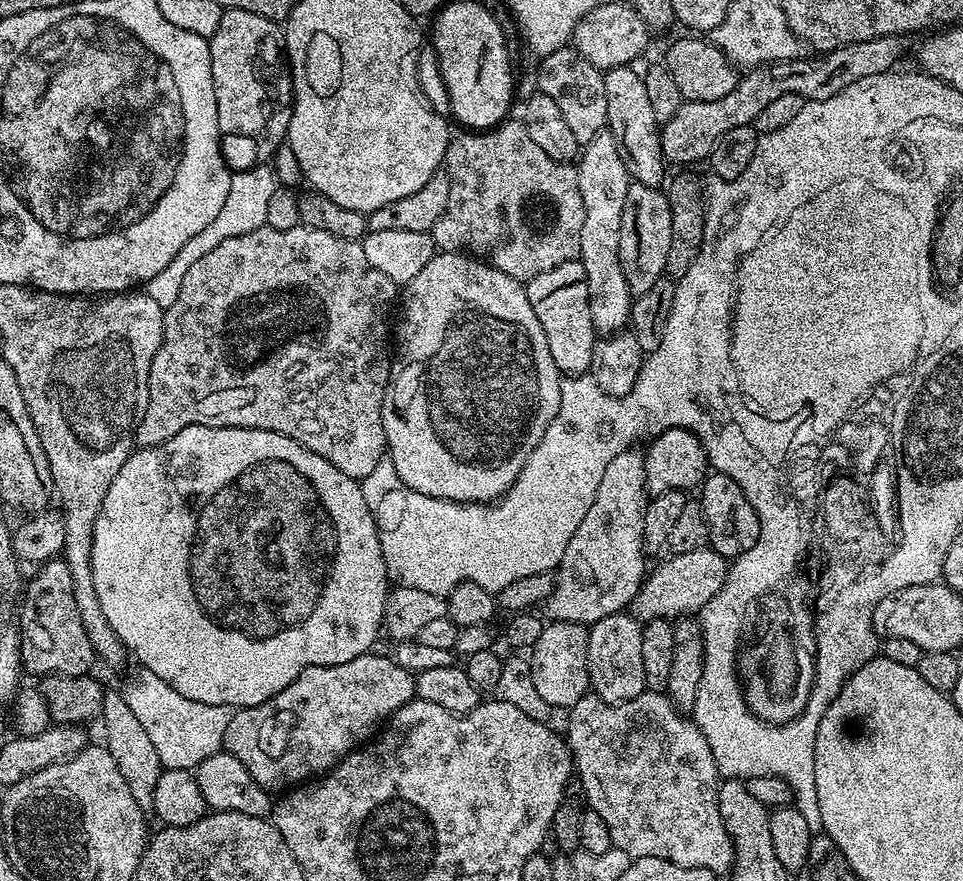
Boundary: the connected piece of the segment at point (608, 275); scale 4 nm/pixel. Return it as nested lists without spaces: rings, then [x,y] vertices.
[[[599,132],[589,144],[583,145],[576,164],[578,190],[582,190],[582,246],[579,262],[586,270],[586,286],[590,298],[590,318],[597,333],[611,334],[621,331],[632,315],[633,294],[626,286],[620,261],[620,235],[622,234],[622,206],[626,206],[626,190],[630,177],[622,162],[622,154],[614,150],[611,133]]]

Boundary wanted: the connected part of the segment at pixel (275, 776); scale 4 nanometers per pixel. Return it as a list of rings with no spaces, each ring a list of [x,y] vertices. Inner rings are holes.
[[[365,654],[334,666],[310,666],[302,670],[290,686],[266,702],[233,711],[230,726],[226,726],[223,751],[238,758],[238,762],[250,770],[250,778],[269,790],[300,786],[331,772],[349,752],[365,743],[393,712],[416,696],[413,673],[396,664],[391,655],[372,655]]]

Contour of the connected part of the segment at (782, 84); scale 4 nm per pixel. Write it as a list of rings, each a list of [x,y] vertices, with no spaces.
[[[879,36],[870,38],[866,42],[854,42],[841,48],[825,51],[823,54],[817,55],[820,56],[817,60],[804,60],[805,58],[781,60],[779,64],[765,64],[751,69],[747,74],[741,75],[737,79],[734,90],[730,90],[730,94],[726,94],[726,98],[714,98],[714,102],[689,100],[678,110],[678,114],[674,114],[674,118],[670,118],[662,125],[660,141],[665,161],[669,165],[684,164],[680,166],[692,166],[688,164],[696,164],[699,160],[700,163],[707,161],[714,146],[718,146],[718,138],[722,138],[722,134],[734,130],[734,126],[755,125],[758,114],[762,114],[763,108],[770,106],[770,102],[774,102],[774,98],[782,98],[782,94],[798,94],[804,101],[821,100],[838,94],[838,90],[846,90],[846,86],[850,86],[850,82],[859,82],[861,78],[870,78],[870,74],[891,72],[897,67],[896,59],[904,52],[904,42],[906,42],[904,36]]]

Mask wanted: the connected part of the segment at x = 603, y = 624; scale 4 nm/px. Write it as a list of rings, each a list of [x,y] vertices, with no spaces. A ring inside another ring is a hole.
[[[627,611],[615,612],[588,628],[588,673],[595,696],[608,704],[630,702],[645,692],[646,670],[642,670],[642,624]]]

